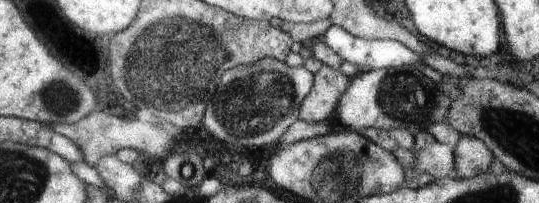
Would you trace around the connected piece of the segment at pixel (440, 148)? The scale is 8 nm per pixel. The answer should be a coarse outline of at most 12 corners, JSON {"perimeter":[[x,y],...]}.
{"perimeter":[[434,141],[412,150],[414,162],[403,168],[406,185],[417,173],[436,180],[456,177],[452,150]]}

